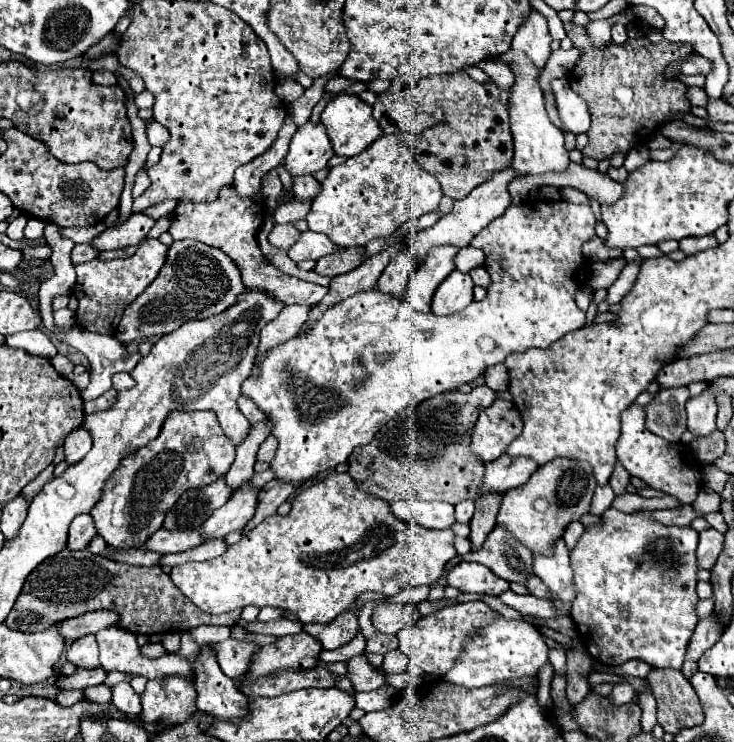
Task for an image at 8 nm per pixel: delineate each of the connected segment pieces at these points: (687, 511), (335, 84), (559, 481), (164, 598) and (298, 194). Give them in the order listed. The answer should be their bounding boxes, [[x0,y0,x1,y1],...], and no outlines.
[[651,505,697,525],[325,75,355,93],[497,461,597,555],[5,549,241,635],[293,177,321,201]]

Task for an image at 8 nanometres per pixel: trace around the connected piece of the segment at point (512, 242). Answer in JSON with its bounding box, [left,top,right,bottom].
[241,201,595,485]

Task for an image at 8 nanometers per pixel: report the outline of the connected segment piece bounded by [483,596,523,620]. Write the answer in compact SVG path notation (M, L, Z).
M485 596L483 601L494 611L499 612L499 614L504 617L509 617L510 619L515 620L523 620L523 616L519 612L505 605L498 596Z

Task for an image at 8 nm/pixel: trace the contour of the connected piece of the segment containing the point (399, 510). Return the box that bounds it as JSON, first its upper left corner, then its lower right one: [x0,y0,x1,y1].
[389,501,455,529]

